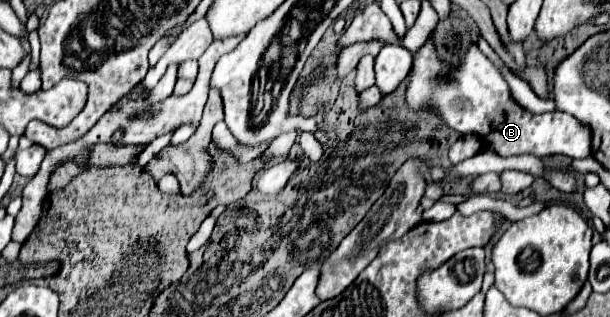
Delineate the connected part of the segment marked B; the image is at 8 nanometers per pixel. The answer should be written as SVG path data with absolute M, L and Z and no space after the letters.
M427 41L413 57L413 69L407 87L407 105L413 109L433 107L433 111L461 135L477 135L499 155L533 153L537 157L567 155L583 159L591 155L591 133L573 115L563 111L535 115L523 109L511 95L501 69L489 61L477 45L469 47L463 65L447 67L437 59L435 47Z

